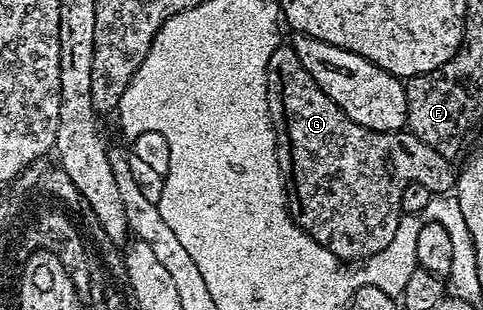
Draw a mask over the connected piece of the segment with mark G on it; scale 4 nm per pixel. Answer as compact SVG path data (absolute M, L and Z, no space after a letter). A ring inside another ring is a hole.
M279 44L276 52L272 52L266 83L270 119L278 135L278 163L282 169L290 215L305 234L335 254L339 263L361 264L370 258L370 250L374 250L374 214L382 214L382 247L389 251L399 219L396 208L401 204L404 188L413 182L431 187L435 195L450 194L455 189L456 170L450 167L453 166L451 159L440 156L436 148L428 148L424 140L412 133L369 130L356 124L356 120L348 117L318 87L316 80L312 80L304 64L300 64L293 45Z

